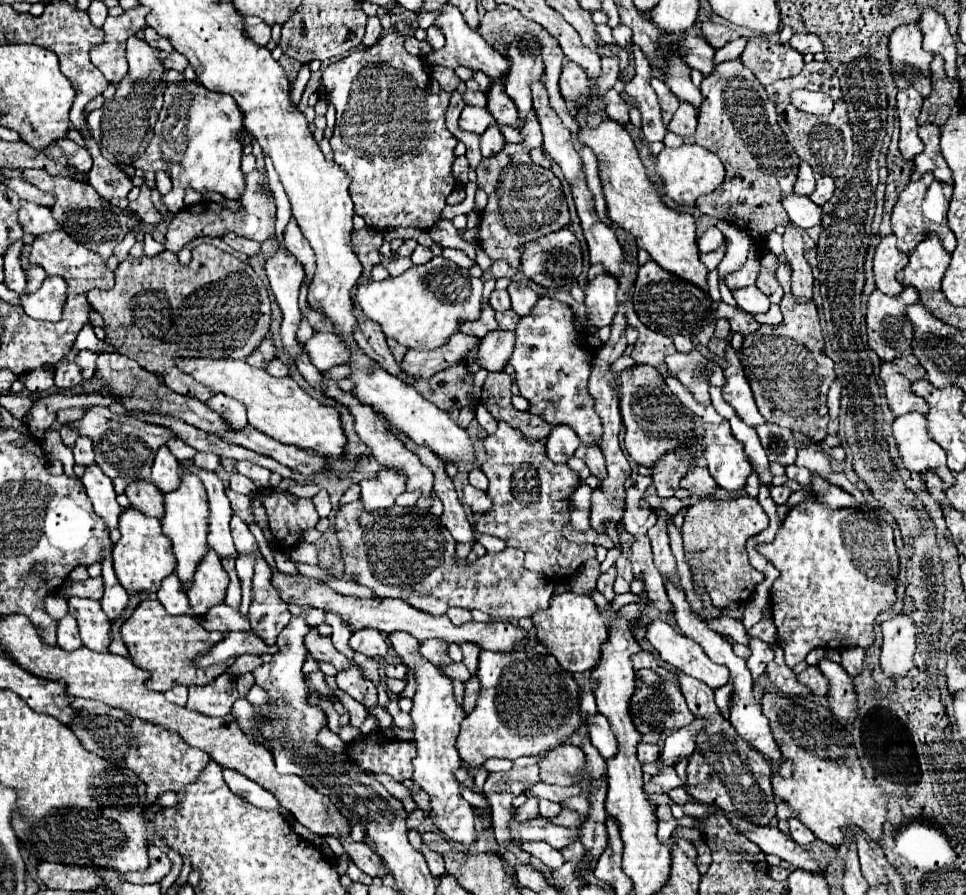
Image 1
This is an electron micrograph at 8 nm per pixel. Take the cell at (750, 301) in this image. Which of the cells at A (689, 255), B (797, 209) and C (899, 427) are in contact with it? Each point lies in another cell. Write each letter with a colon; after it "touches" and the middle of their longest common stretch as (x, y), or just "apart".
A: apart
B: apart
C: apart

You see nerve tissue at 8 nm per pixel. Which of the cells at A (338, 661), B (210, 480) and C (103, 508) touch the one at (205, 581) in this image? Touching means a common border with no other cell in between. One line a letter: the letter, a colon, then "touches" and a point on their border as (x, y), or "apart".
A: apart
B: touches (215, 552)
C: apart

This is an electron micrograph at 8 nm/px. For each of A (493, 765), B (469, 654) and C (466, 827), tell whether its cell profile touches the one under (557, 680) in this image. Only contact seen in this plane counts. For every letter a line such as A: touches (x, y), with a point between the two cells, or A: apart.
A: touches (497, 758)
B: touches (477, 663)
C: touches (457, 737)

